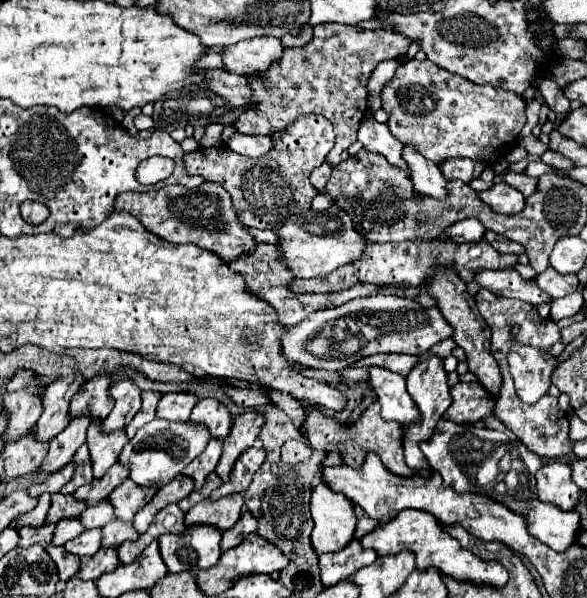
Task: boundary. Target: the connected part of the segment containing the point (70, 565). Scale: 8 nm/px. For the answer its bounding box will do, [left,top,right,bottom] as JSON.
[47,545,79,581]

